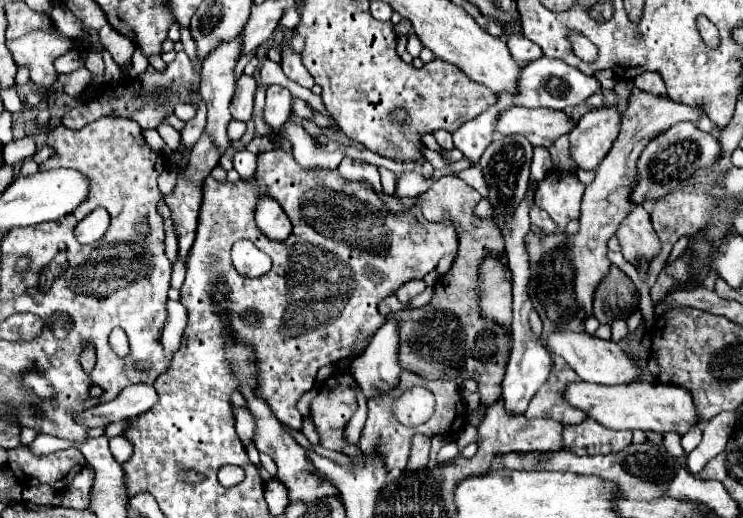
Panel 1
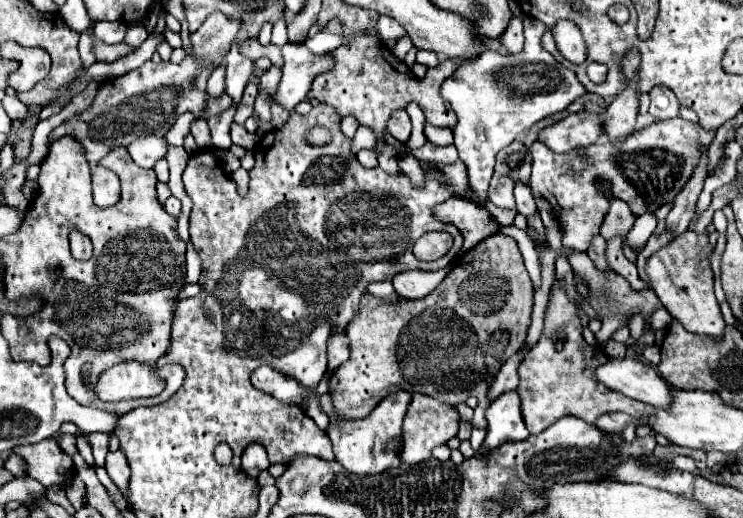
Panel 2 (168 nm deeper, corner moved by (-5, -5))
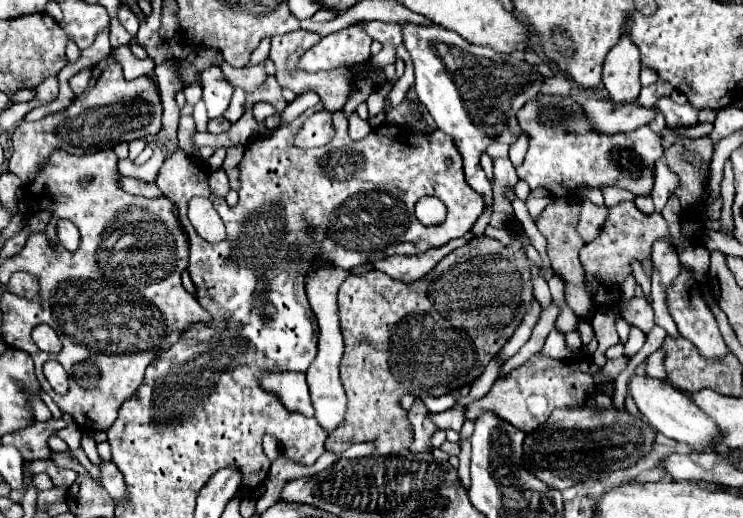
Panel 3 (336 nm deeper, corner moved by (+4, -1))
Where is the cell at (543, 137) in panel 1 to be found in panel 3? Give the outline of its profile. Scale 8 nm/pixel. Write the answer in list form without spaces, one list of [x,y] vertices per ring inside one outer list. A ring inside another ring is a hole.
[[[586,100],[582,106],[592,126],[602,134],[632,132],[654,120],[654,108],[644,108],[638,102],[614,104],[614,100]]]

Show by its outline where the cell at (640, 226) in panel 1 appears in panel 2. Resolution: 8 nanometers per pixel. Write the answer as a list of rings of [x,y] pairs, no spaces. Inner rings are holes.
[[[687,230],[679,234],[675,242],[669,244],[669,250],[659,250],[653,256],[649,256],[645,272],[649,276],[651,288],[675,320],[679,320],[693,334],[705,334],[719,340],[723,336],[725,320],[713,294],[713,272],[709,266],[709,254],[709,238]]]

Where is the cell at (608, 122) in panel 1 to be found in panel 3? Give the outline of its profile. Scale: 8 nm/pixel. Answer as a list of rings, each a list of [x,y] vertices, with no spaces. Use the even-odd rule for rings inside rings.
[[[630,20],[626,22],[618,44],[614,44],[614,48],[608,52],[604,60],[604,70],[602,70],[602,82],[614,102],[634,102],[640,94],[640,52],[638,52],[638,46],[632,44],[628,36],[628,28],[630,28]]]

